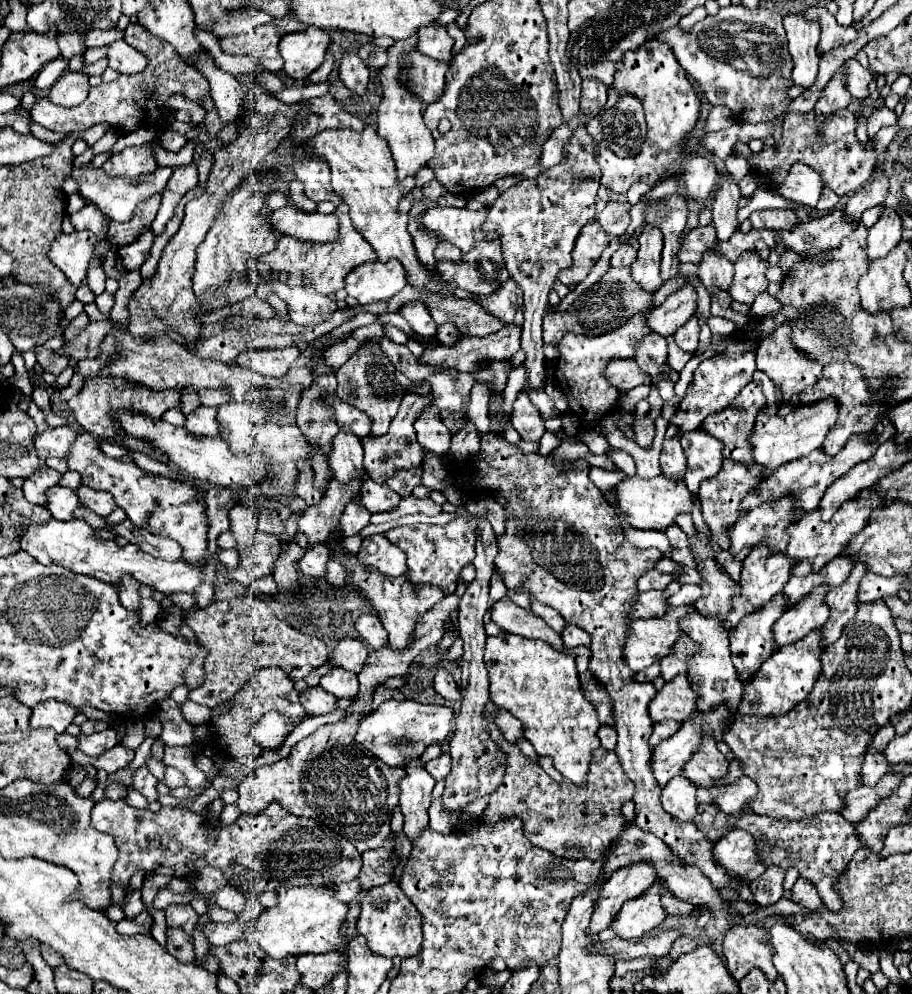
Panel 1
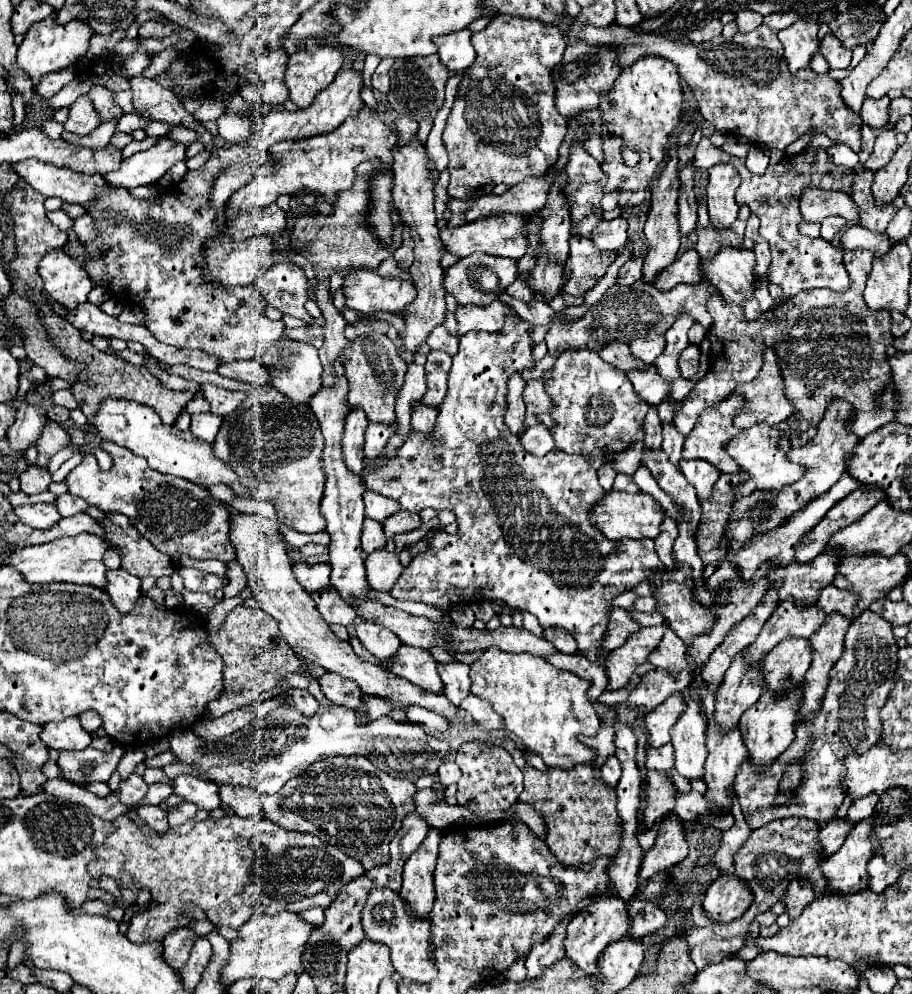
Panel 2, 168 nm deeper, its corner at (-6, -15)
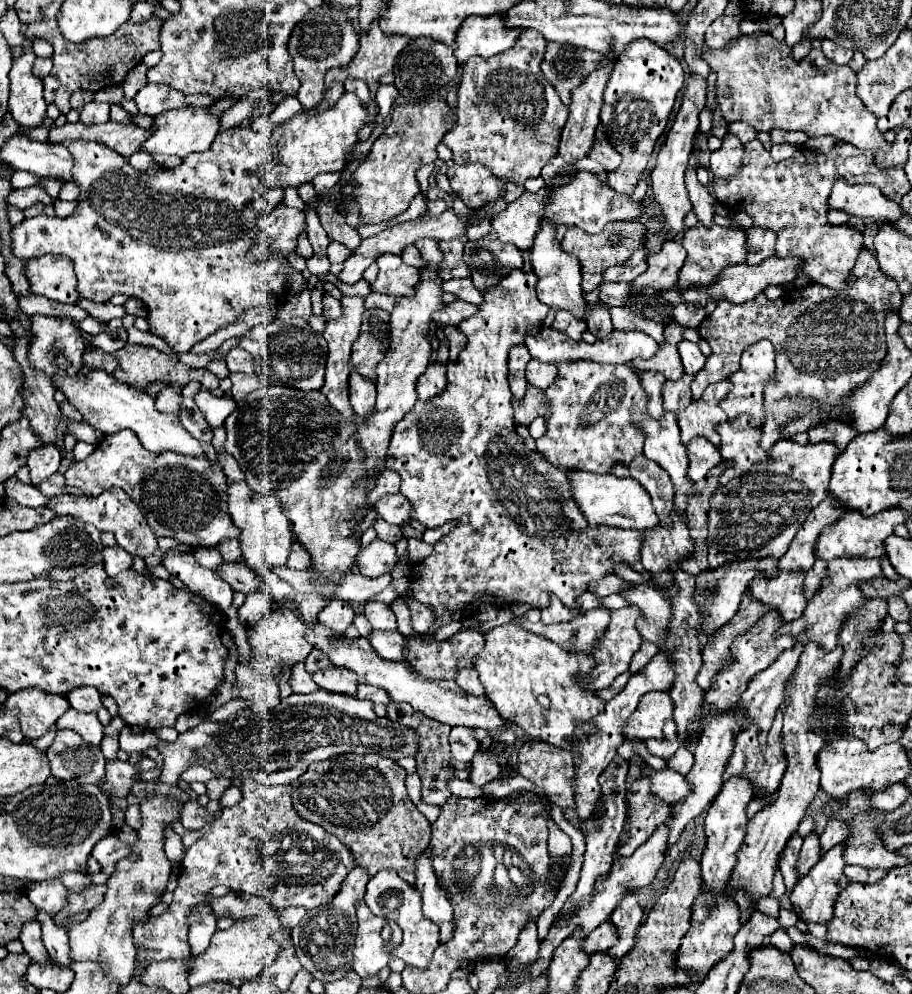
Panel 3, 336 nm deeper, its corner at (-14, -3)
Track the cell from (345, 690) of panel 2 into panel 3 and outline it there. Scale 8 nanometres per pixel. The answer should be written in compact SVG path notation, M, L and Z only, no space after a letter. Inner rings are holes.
M331 665L323 671L317 671L313 675L313 679L321 689L347 693L347 695L357 695L357 679L355 679L353 671L343 671L341 667Z

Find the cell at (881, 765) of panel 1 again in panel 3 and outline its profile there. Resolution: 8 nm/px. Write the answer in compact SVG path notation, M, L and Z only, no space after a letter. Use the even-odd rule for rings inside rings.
M831 817L831 819L827 821L825 831L821 833L821 847L823 847L823 853L829 851L833 845L843 843L845 835L847 835L847 821L845 821L845 819L835 819L835 817Z

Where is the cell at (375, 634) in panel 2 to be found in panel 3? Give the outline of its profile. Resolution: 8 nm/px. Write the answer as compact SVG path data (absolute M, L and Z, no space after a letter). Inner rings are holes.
M379 601L367 603L365 617L371 623L371 627L377 631L395 631L397 629L395 613L389 607L385 607L385 603L379 603Z

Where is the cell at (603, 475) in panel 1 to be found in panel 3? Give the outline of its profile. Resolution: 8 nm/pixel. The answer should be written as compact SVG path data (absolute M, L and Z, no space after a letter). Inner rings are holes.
M639 455L639 459L631 461L627 465L629 475L637 479L651 495L657 495L657 515L661 519L663 527L671 527L671 511L673 511L673 483L657 463L647 459L645 455Z

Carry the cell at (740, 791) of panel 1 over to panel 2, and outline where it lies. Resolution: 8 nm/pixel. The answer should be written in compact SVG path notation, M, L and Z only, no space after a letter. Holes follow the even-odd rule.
M675 791L675 809L673 809L673 813L681 819L681 821L685 821L685 823L691 823L699 813L709 813L707 811L707 801L703 799L703 795L701 793L697 793L697 791L687 791L687 793L683 793L683 791Z

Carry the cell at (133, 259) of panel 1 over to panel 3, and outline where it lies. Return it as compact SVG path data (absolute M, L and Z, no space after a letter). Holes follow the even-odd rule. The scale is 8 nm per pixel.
M233 127L229 131L223 131L215 137L215 141L211 143L211 147L203 153L193 153L191 157L185 157L183 163L175 169L149 169L145 173L135 171L127 159L123 159L121 155L117 155L115 151L111 151L109 147L101 145L101 143L83 143L83 141L71 141L71 143L63 143L67 145L67 149L71 151L71 155L75 157L75 167L73 167L73 179L81 189L79 195L79 209L75 211L75 215L61 219L61 217L47 217L37 215L33 219L25 219L23 223L15 225L11 231L11 239L13 239L13 255L17 255L19 259L31 259L31 257L39 257L45 253L61 253L67 255L69 259L73 259L75 263L75 273L77 273L77 289L81 293L81 297L91 299L91 301L109 301L109 297L113 297L115 293L125 293L129 297L137 297L147 305L147 321L149 327L155 335L159 335L169 347L173 347L179 353L187 353L195 343L203 341L205 337L209 337L211 333L215 333L217 329L235 323L239 319L239 315L251 307L265 307L265 305L273 305L279 303L281 297L285 295L285 267L289 267L285 255L267 255L263 261L251 263L245 261L245 251L251 247L253 235L257 233L257 217L261 211L273 211L279 203L283 203L283 189L269 189L265 187L259 177L257 171L263 163L271 161L271 147L269 147L269 139L263 133L253 131L251 127Z

